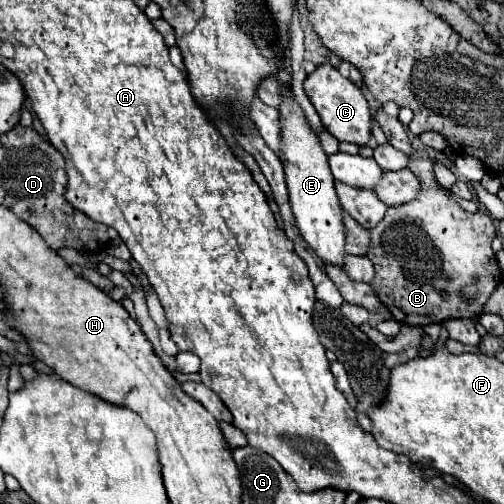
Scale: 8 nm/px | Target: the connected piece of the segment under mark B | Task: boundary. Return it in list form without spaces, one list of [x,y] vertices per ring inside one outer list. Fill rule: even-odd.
[[[414,151],[410,163],[410,171],[420,177],[422,189],[414,201],[390,207],[380,225],[372,229],[372,245],[368,251],[368,257],[376,267],[372,287],[392,317],[406,325],[424,327],[428,323],[472,317],[480,313],[500,281],[498,261],[494,253],[488,253],[488,249],[492,249],[490,243],[496,237],[494,221],[484,211],[464,211],[444,195],[436,183],[432,161],[426,151]],[[482,277],[488,279],[488,287],[482,285],[474,299],[462,297],[460,291],[468,285],[476,285],[476,281],[480,285]]]

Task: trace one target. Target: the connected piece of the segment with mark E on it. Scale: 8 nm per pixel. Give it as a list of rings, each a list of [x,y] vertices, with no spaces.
[[[282,101],[282,163],[286,173],[286,185],[290,193],[290,207],[296,217],[296,225],[304,241],[312,251],[330,265],[344,267],[346,231],[342,221],[342,207],[334,191],[334,177],[328,169],[328,155],[322,151],[318,137],[306,123],[306,117],[296,101]]]

